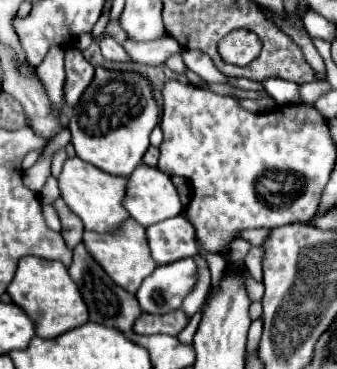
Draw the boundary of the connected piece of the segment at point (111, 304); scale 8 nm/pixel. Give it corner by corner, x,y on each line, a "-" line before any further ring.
79,243
73,249
73,263
69,267
69,275
73,277
73,281
79,285
79,291
89,307
89,319
107,327
115,327
123,333
131,333
135,319
141,315
141,307
135,299
135,295
127,293
125,289
121,289
119,285
115,285
109,275
103,271
103,267
93,261
93,257
89,255
89,251
85,251
85,245

